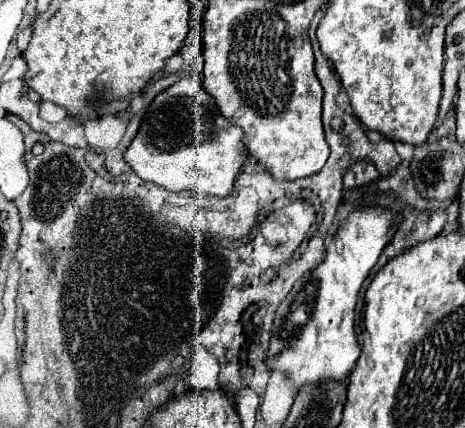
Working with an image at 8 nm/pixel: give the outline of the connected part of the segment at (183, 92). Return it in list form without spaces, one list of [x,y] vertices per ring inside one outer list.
[[[182,77],[148,105],[134,141],[124,151],[124,159],[138,177],[168,191],[200,191],[226,197],[246,157],[240,141],[242,129],[230,125],[218,113],[214,99],[202,89],[202,83],[194,77]]]

